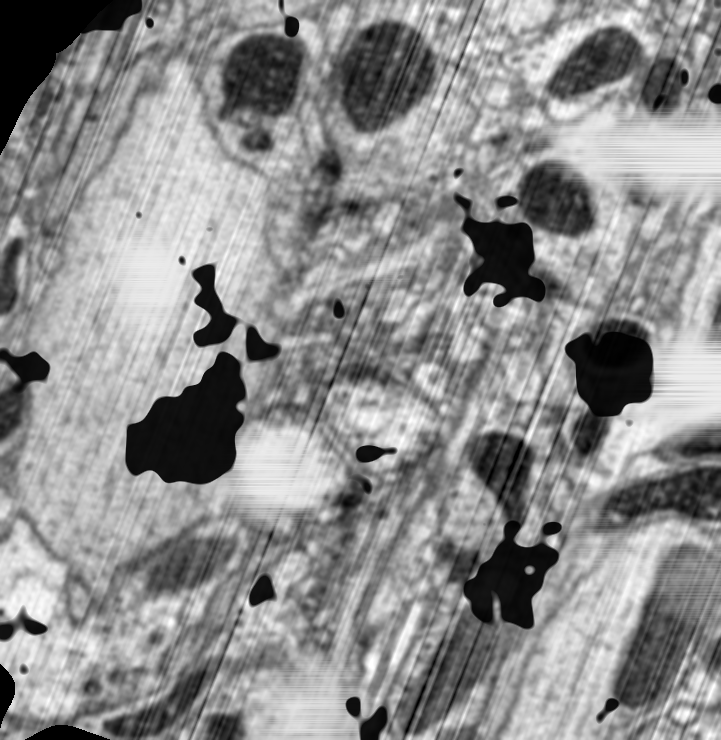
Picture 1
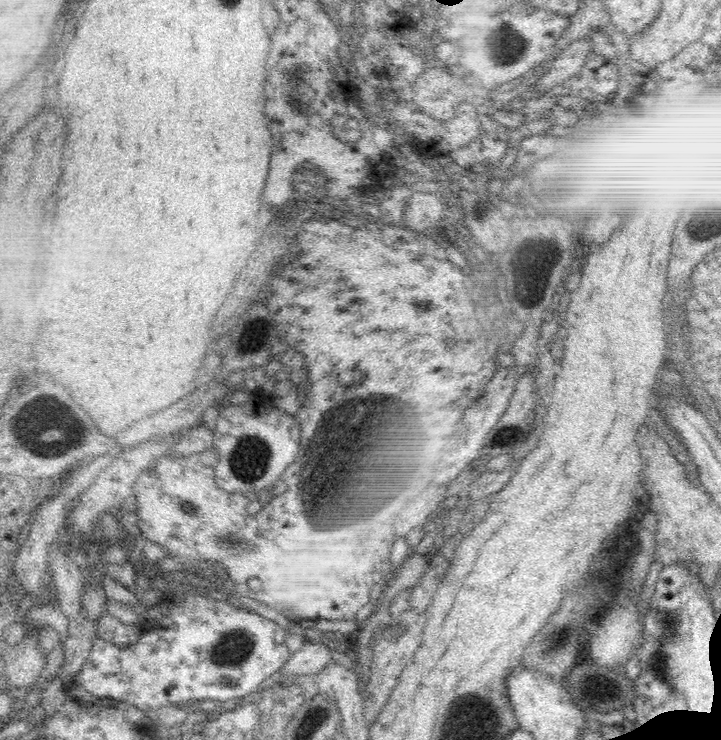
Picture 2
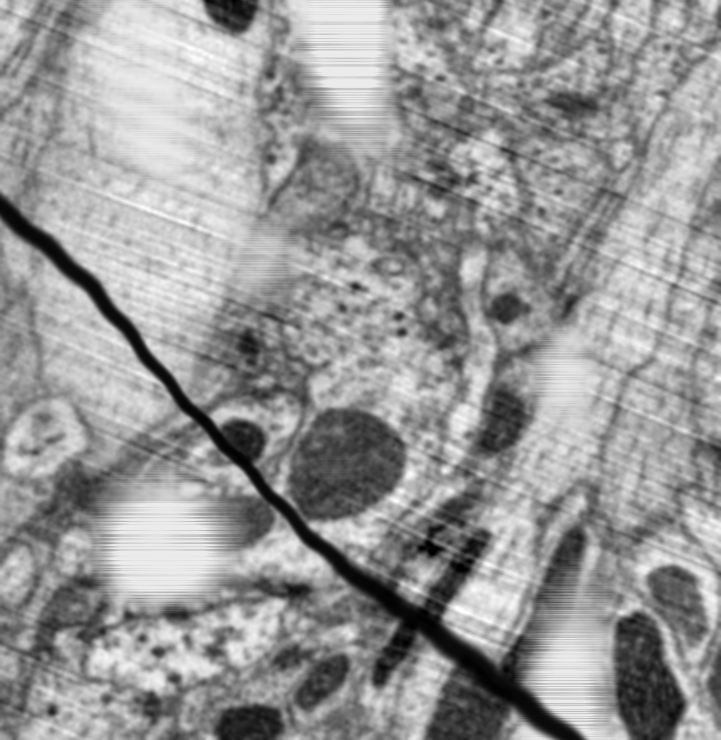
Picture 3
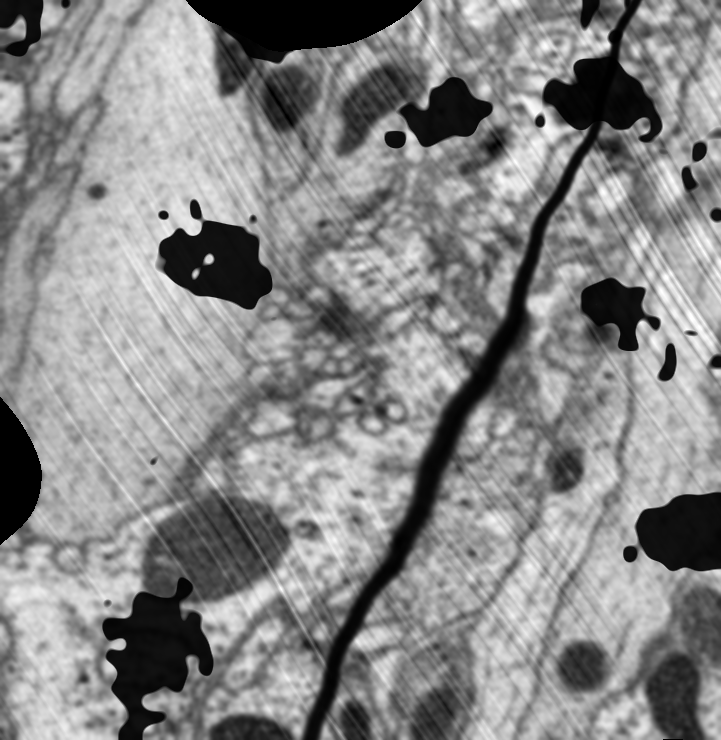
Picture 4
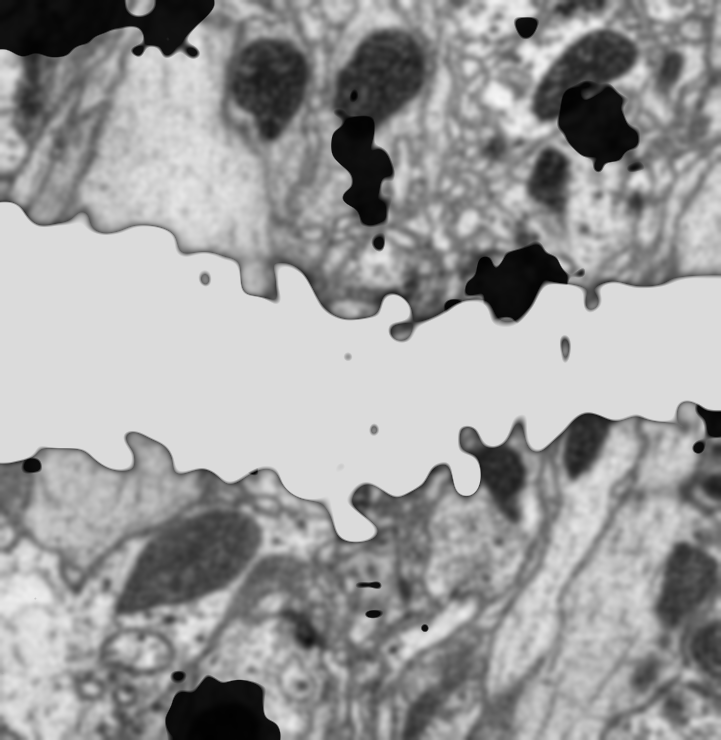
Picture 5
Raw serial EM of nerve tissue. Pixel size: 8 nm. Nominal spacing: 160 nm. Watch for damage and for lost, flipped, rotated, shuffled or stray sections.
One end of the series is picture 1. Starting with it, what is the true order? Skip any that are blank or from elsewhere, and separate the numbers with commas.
1, 5, 4, 3, 2

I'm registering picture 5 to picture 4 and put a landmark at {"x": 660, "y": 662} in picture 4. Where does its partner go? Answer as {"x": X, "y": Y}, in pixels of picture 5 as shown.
{"x": 660, "y": 678}

